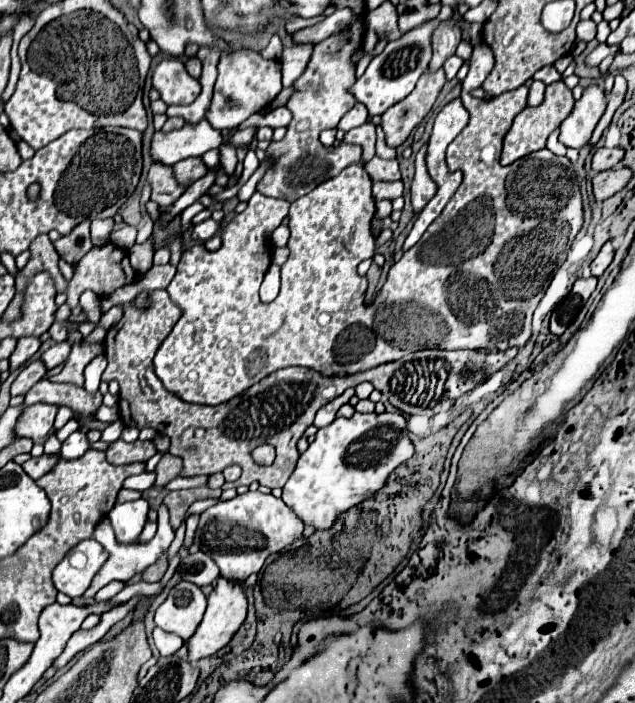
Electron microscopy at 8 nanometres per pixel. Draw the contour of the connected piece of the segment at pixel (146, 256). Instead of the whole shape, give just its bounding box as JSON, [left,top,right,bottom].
[129,237,155,275]

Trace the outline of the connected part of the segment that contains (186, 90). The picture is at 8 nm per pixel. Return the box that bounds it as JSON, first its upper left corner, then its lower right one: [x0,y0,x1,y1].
[153,59,201,105]

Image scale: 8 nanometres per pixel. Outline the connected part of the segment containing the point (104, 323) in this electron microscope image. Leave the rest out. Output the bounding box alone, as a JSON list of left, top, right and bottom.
[98,306,123,330]

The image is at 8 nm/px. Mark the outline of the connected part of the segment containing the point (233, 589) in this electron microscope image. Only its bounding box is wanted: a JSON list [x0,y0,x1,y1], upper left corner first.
[187,579,247,663]

